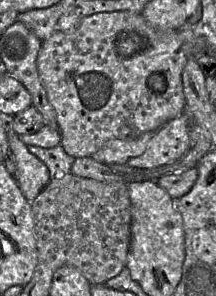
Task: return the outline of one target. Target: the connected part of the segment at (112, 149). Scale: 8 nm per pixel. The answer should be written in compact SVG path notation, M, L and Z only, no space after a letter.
M146 132L136 138L113 139L98 149L92 158L107 165L122 165L133 157L140 156L155 132Z

